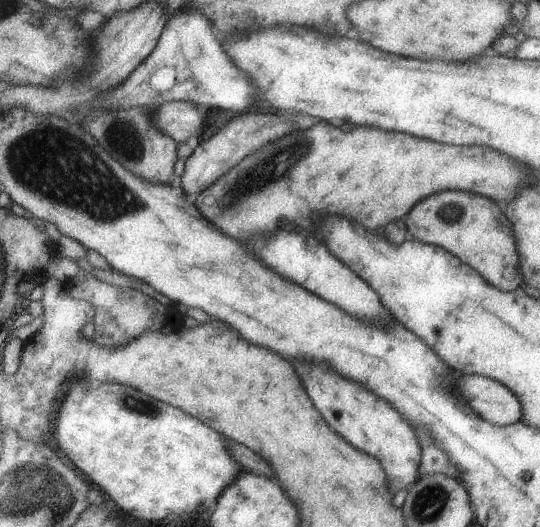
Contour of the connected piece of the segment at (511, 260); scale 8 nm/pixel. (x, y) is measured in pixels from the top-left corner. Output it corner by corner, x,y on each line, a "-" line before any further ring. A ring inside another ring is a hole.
442,191
422,199
404,217
404,221
410,238
444,248
474,268
488,284
500,290
514,290
524,286
513,224
505,210
488,197
468,191

